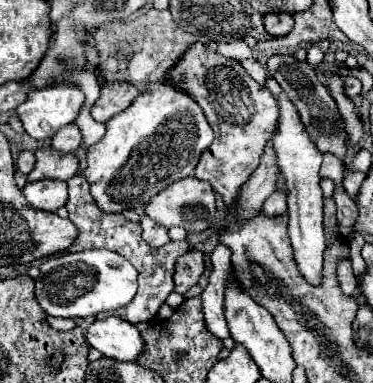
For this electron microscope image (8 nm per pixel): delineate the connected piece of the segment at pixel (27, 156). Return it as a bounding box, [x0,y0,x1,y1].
[16,150,36,174]

